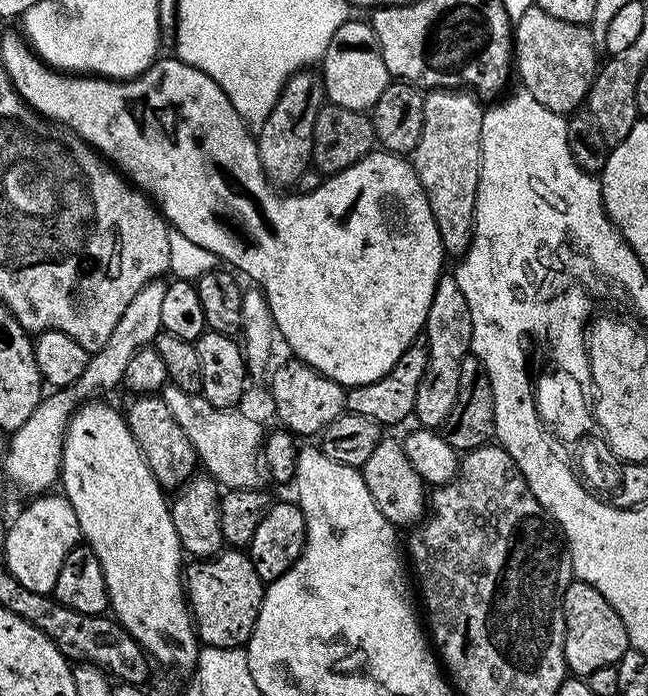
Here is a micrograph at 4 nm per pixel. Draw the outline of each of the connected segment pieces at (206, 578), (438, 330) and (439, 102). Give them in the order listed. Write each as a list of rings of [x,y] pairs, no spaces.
[[[222,550],[211,560],[196,560],[189,568],[187,565],[182,579],[199,643],[210,648],[244,648],[250,634],[254,634],[254,622],[258,622],[258,610],[266,587],[265,581],[258,578],[252,559],[240,550]]]
[[[452,278],[441,279],[437,288],[433,304],[428,311],[424,323],[423,339],[428,342],[428,361],[426,374],[422,374],[422,383],[418,386],[418,398],[414,398],[415,419],[423,427],[440,430],[448,423],[450,410],[454,410],[454,402],[458,398],[458,382],[462,374],[462,362],[470,355],[471,322],[468,307],[462,298],[462,290],[456,288],[456,281]]]
[[[442,88],[429,91],[424,97],[422,138],[418,138],[418,146],[410,154],[418,182],[422,182],[422,190],[426,190],[426,202],[430,202],[430,214],[434,214],[434,226],[438,226],[442,246],[453,258],[466,254],[475,230],[485,109],[485,105],[468,90]]]

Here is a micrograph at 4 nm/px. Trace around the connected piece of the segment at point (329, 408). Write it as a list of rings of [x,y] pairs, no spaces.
[[[288,358],[285,364],[278,364],[271,369],[270,377],[272,376],[272,404],[276,407],[277,418],[281,420],[279,423],[296,438],[319,437],[324,428],[334,422],[334,418],[344,415],[346,411],[344,385],[326,378],[309,364],[295,358]]]

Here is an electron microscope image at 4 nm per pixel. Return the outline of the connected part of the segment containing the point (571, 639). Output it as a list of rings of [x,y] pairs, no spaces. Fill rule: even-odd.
[[[573,579],[564,595],[564,657],[573,677],[587,678],[602,666],[616,664],[630,647],[626,626],[618,618],[618,610],[586,582]]]

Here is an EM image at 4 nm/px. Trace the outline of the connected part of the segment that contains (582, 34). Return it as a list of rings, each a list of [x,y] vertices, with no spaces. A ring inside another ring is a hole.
[[[533,6],[526,10],[522,18],[514,22],[514,72],[520,75],[519,83],[542,104],[554,112],[572,114],[576,108],[588,99],[592,82],[596,79],[598,45],[592,37],[591,27],[574,22],[562,22],[562,18],[553,18],[546,10]]]

